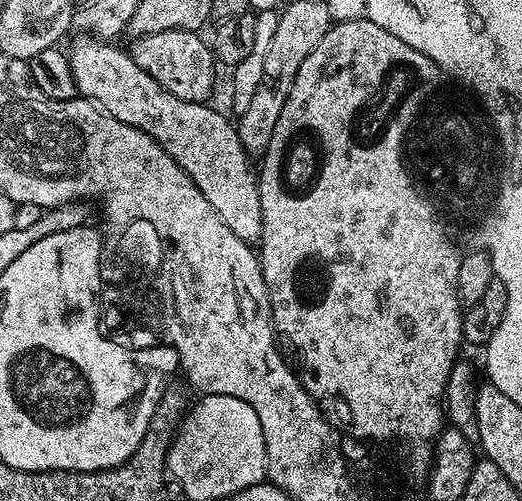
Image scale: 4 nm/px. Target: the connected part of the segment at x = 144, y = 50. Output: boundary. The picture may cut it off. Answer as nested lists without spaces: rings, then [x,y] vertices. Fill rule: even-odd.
[[[166,30],[141,34],[129,46],[131,59],[137,68],[145,68],[165,92],[173,92],[173,96],[181,96],[181,100],[190,102],[207,102],[211,89],[215,86],[215,66],[217,59],[212,47],[199,39],[200,35],[194,30]]]

